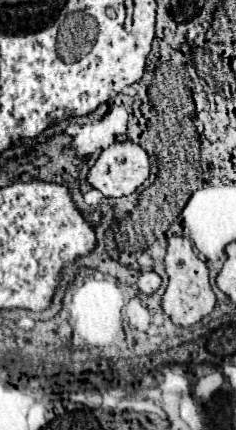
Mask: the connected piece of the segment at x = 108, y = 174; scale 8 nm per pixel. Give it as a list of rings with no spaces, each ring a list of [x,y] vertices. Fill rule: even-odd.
[[[116,140],[100,152],[98,160],[88,172],[88,184],[98,192],[102,192],[104,198],[122,198],[136,192],[136,188],[140,188],[148,180],[148,176],[150,176],[150,162],[146,150],[130,140]]]

